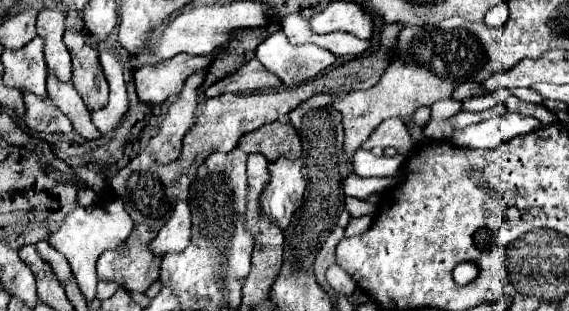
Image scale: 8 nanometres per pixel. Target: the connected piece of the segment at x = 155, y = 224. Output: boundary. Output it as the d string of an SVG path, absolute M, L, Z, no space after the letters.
M386 25L386 35L382 47L370 57L362 59L352 59L344 63L342 67L334 67L326 71L320 79L296 85L292 89L280 87L274 91L264 91L264 93L248 93L248 95L234 95L234 93L224 93L212 99L202 99L198 109L196 109L196 121L190 127L190 131L184 137L184 149L182 155L168 163L168 165L158 165L154 157L148 153L148 149L140 151L126 167L122 167L116 177L112 179L112 187L118 193L118 197L124 201L126 211L130 217L134 217L134 229L126 241L128 251L118 253L118 251L106 251L96 265L96 273L100 281L114 281L122 285L128 291L138 291L144 293L154 281L158 281L158 271L160 271L160 259L150 253L150 241L156 237L158 229L170 219L170 213L178 201L188 201L190 185L196 177L196 169L204 163L204 159L212 151L232 151L238 145L238 139L244 133L250 133L266 123L274 123L278 119L284 119L296 105L302 101L310 99L316 93L350 93L358 89L370 89L374 81L380 79L384 69L390 65L390 49L396 43L396 37L404 25Z

